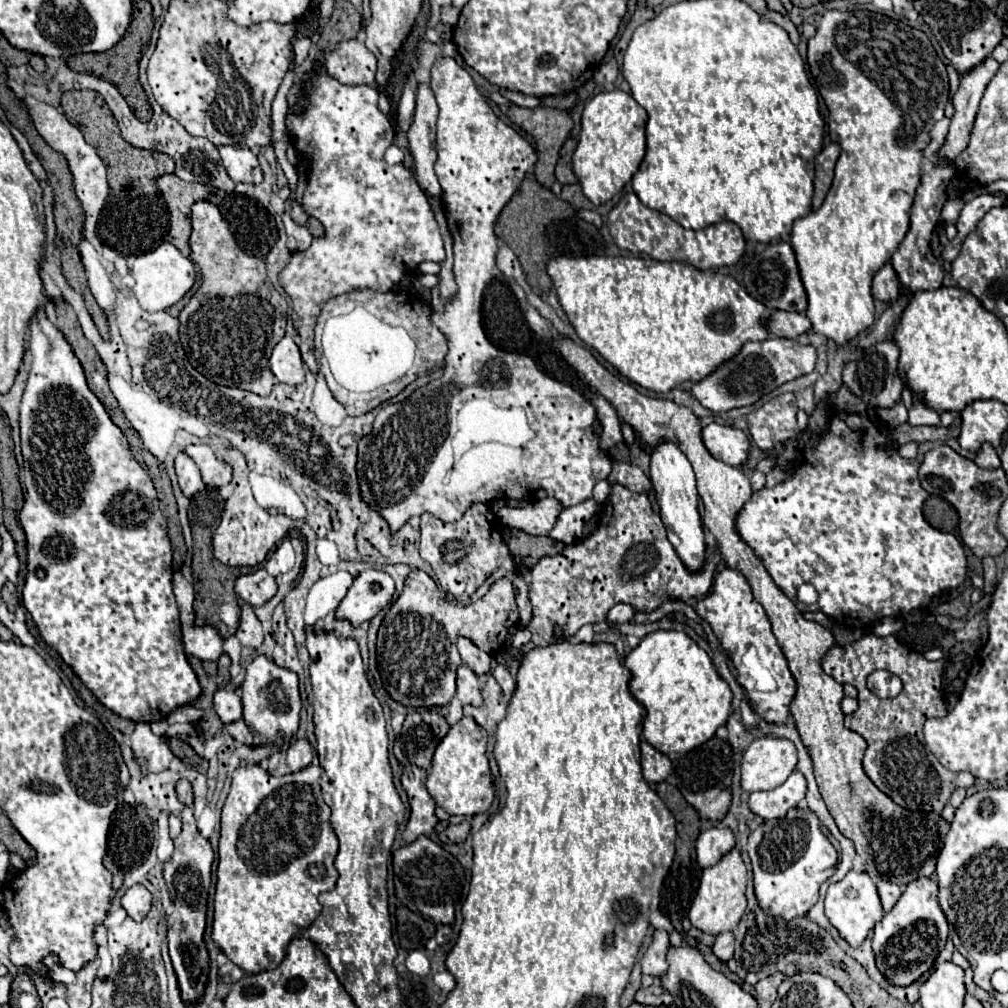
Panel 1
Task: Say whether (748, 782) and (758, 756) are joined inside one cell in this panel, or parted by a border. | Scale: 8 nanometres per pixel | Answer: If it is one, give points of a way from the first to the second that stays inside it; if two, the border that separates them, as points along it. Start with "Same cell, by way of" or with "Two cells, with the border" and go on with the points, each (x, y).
Same cell, by way of (755, 769)

